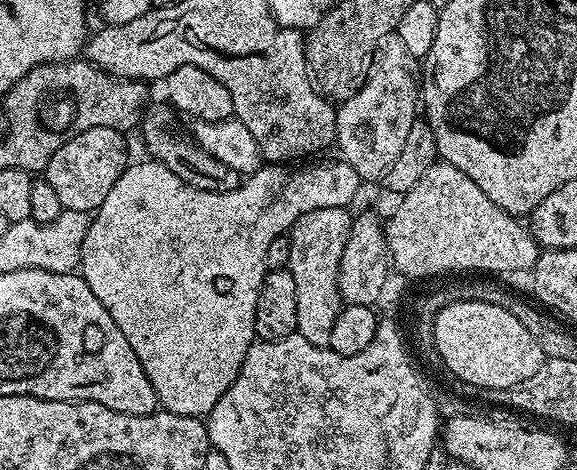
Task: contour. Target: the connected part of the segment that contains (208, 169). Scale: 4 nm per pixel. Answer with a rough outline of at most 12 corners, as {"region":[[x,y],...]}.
{"region":[[151,104],[140,134],[147,154],[186,185],[223,193],[238,173],[174,133],[175,110]]}

